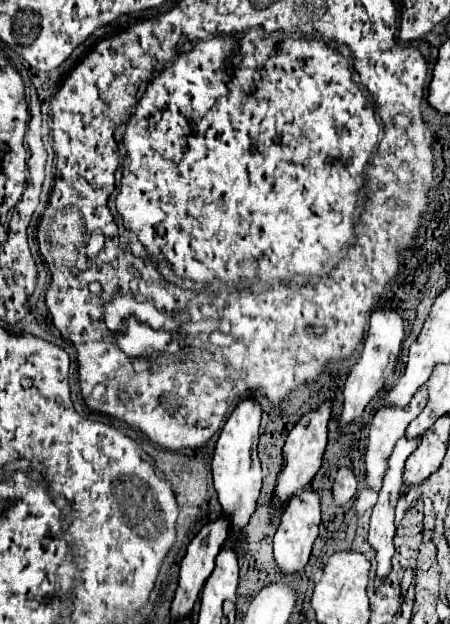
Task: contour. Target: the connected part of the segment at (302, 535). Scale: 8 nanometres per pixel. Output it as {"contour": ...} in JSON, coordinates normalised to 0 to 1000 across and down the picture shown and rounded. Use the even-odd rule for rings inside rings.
{"contour":[[[671,785],[667,792],[653,792],[649,801],[640,804],[618,849],[609,856],[609,897],[618,904],[618,913],[636,923],[636,920],[658,920],[667,913],[680,910],[689,888],[693,888],[693,875],[698,865],[707,859],[707,840],[711,840],[711,801],[698,788],[680,788]]]}

